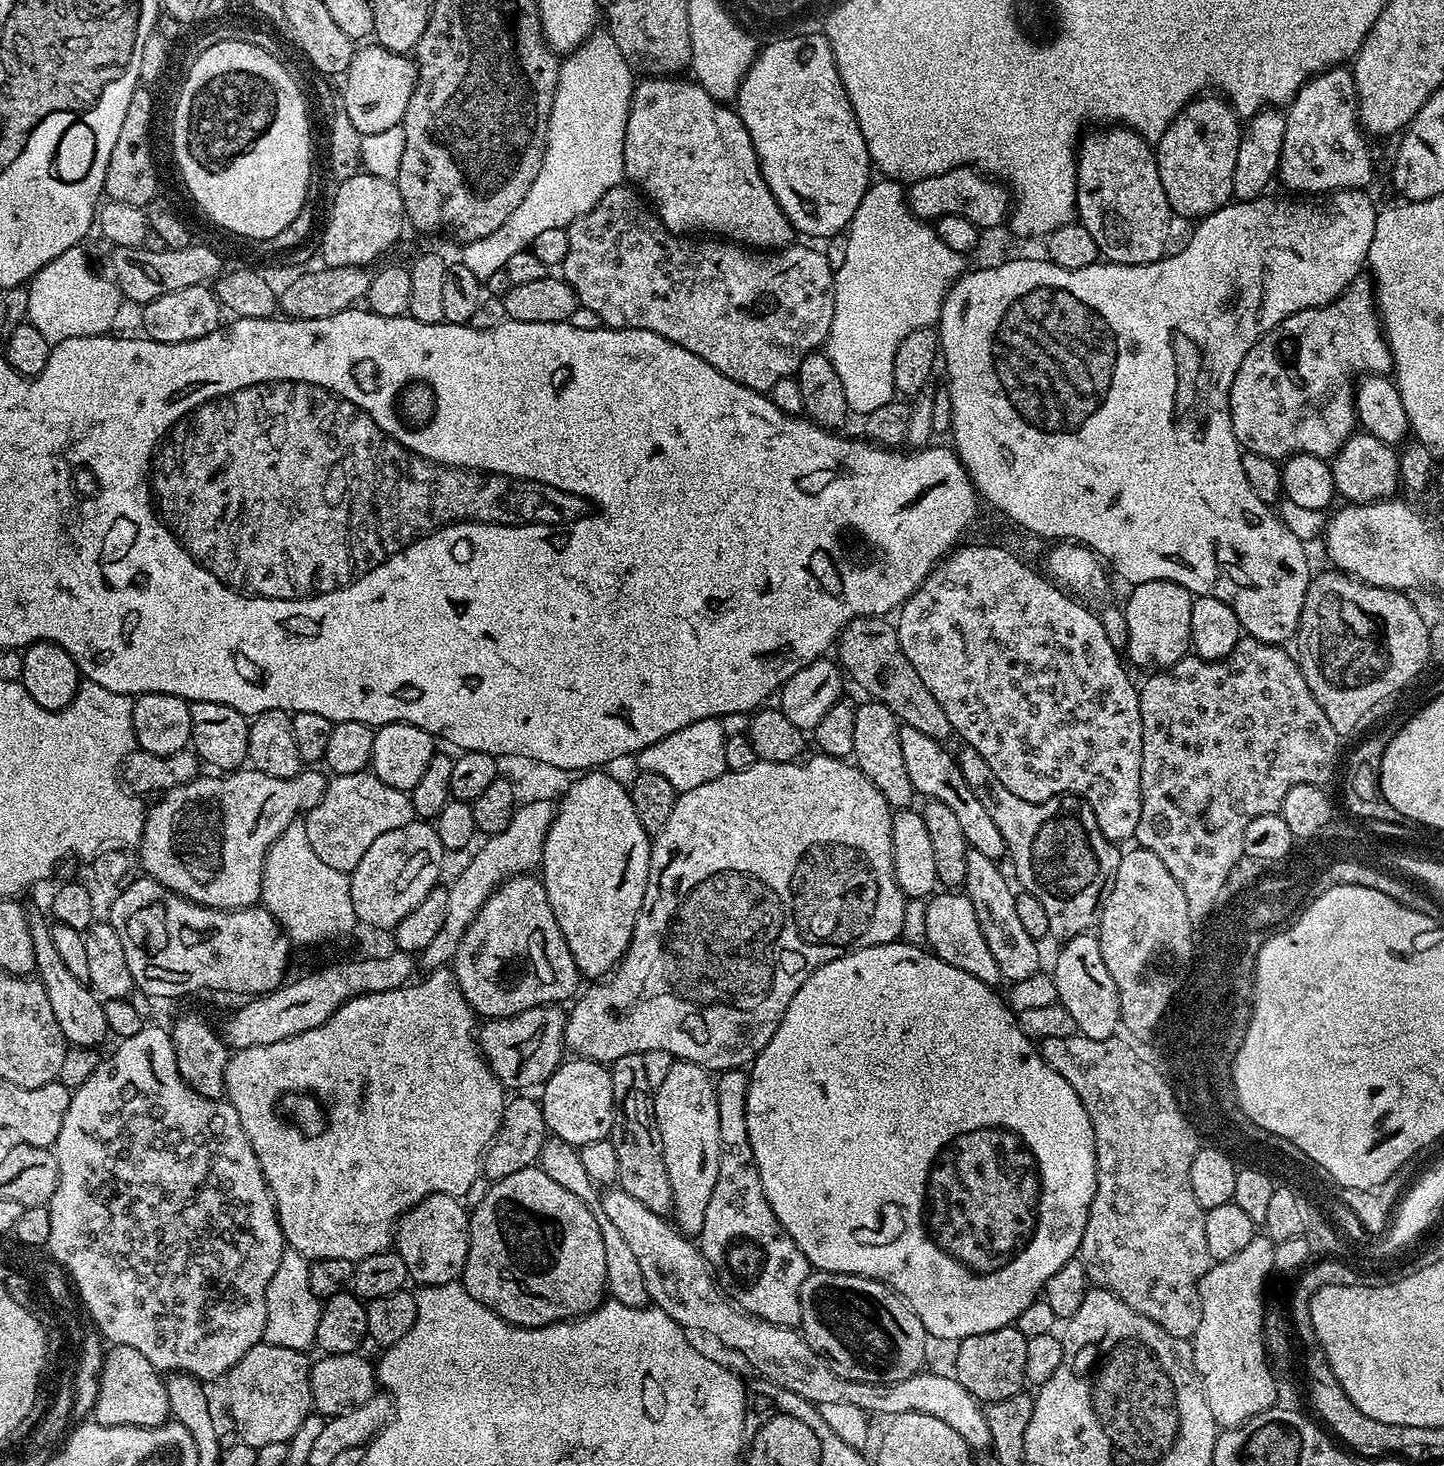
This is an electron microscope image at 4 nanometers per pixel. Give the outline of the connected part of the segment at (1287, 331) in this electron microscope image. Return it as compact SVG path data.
M1361 274L1348 283L1348 288L1334 302L1321 308L1307 308L1295 312L1290 318L1283 320L1274 330L1270 330L1258 343L1242 358L1242 366L1238 366L1238 374L1234 374L1234 382L1230 386L1230 422L1234 426L1234 438L1239 442L1244 452L1257 452L1266 458L1283 462L1290 456L1310 454L1319 460L1328 460L1335 456L1336 451L1345 444L1357 427L1356 406L1354 403L1354 376L1355 374L1388 374L1392 372L1392 355L1388 349L1388 342L1384 339L1380 317L1374 295L1374 284L1367 275Z

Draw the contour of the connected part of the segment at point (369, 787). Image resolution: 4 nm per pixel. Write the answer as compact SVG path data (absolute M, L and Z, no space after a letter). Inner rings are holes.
M368 770L332 776L322 802L318 802L318 806L314 806L303 817L306 838L310 838L314 854L318 854L326 866L334 866L334 870L349 874L356 869L358 862L362 862L362 854L370 850L371 844L381 834L398 830L398 826L406 826L413 820L411 795L394 786L386 786L386 782Z

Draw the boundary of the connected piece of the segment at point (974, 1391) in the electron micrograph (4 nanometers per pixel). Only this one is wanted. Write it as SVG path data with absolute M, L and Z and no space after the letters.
M1014 1327L990 1330L986 1334L974 1334L955 1345L956 1369L954 1375L958 1383L966 1386L975 1400L985 1405L996 1404L1011 1396L1019 1396L1025 1391L1026 1381L1026 1342L1028 1337L1023 1336Z

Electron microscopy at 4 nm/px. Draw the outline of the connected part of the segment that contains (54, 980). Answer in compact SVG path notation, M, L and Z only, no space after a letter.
M34 910L28 912L30 938L34 938L35 975L44 983L46 998L50 998L50 1010L54 1010L54 1018L58 1018L58 1026L62 1026L62 1034L69 1045L73 1048L99 1049L99 1044L110 1036L103 1003L85 981L74 978L74 973L54 947L52 924L45 913L44 916Z

